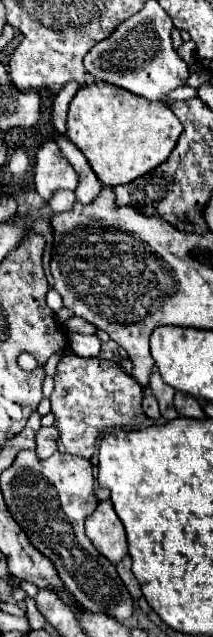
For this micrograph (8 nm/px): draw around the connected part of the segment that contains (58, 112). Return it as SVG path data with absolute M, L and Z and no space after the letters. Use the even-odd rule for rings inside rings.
M68 82L58 96L52 102L52 124L60 134L66 134L66 114L68 114L68 104L74 98L74 94L80 90L82 86L76 82Z

